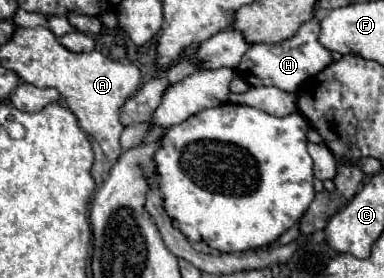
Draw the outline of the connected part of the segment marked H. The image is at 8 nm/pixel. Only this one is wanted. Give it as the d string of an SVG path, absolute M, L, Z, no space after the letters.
M311 19L287 41L273 43L273 45L253 45L237 65L239 75L249 85L265 85L265 87L279 87L285 91L297 91L299 85L317 75L331 63L331 51L319 43L319 21Z

